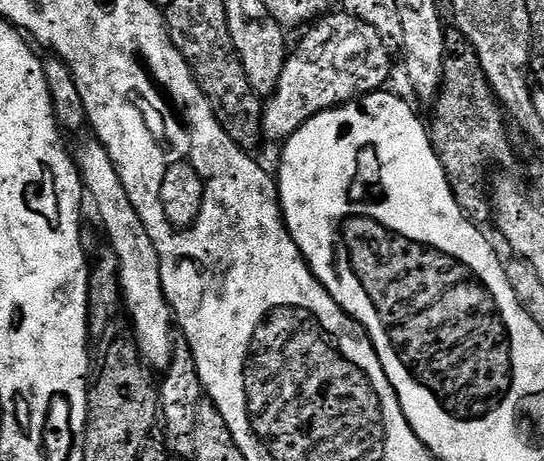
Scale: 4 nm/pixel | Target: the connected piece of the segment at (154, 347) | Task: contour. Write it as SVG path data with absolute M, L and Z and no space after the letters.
M93 137L87 139L78 155L76 151L78 174L82 176L85 194L89 202L90 199L94 202L98 219L110 238L109 250L114 251L118 258L124 311L127 311L125 314L132 324L132 334L138 341L138 351L149 367L162 373L174 360L176 327L174 312L170 310L162 288L160 257L156 253L156 245L152 245L152 237L148 237L148 229L144 229L144 221L140 221L140 213L136 213L136 205L128 201L128 192L120 182L116 165L112 165L112 157L108 157L108 149L104 149L104 145Z

